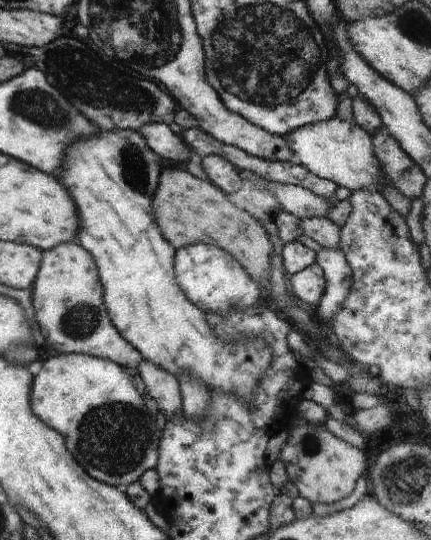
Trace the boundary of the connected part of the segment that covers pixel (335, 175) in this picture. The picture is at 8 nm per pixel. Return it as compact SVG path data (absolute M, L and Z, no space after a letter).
M336 117L326 122L302 126L287 134L285 139L294 154L292 162L305 166L320 178L332 180L352 193L374 190L389 195L391 189L373 151L372 137L356 122Z

